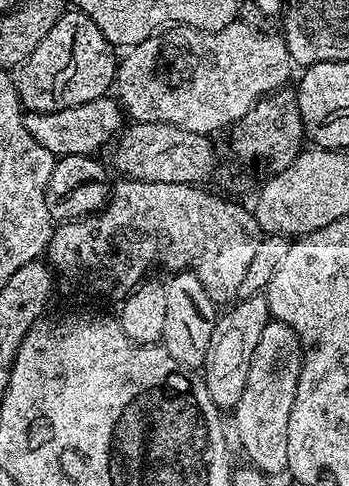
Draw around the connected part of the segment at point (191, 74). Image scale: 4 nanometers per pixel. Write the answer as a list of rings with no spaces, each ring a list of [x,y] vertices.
[[[236,20],[220,30],[194,30],[191,26],[172,25],[158,36],[130,47],[117,66],[117,101],[132,123],[164,122],[189,132],[214,135],[214,130],[234,127],[256,104],[288,85],[293,63],[286,37],[263,34],[258,26]]]

